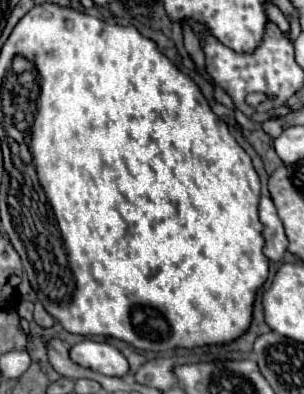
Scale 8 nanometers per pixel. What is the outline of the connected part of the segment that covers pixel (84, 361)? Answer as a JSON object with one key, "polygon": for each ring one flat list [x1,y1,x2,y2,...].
{"polygon":[[84,339,70,349,70,359,82,367,110,377,124,377,128,373,126,357,112,345]]}

